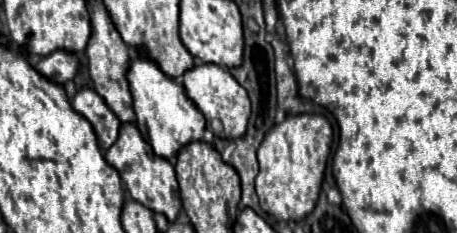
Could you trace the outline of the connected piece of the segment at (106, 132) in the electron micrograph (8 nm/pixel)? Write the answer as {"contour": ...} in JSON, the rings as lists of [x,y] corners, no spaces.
{"contour":[[[81,88],[71,104],[79,114],[83,114],[93,124],[99,146],[107,150],[117,140],[121,128],[121,120],[115,116],[115,112],[93,88]]]}

